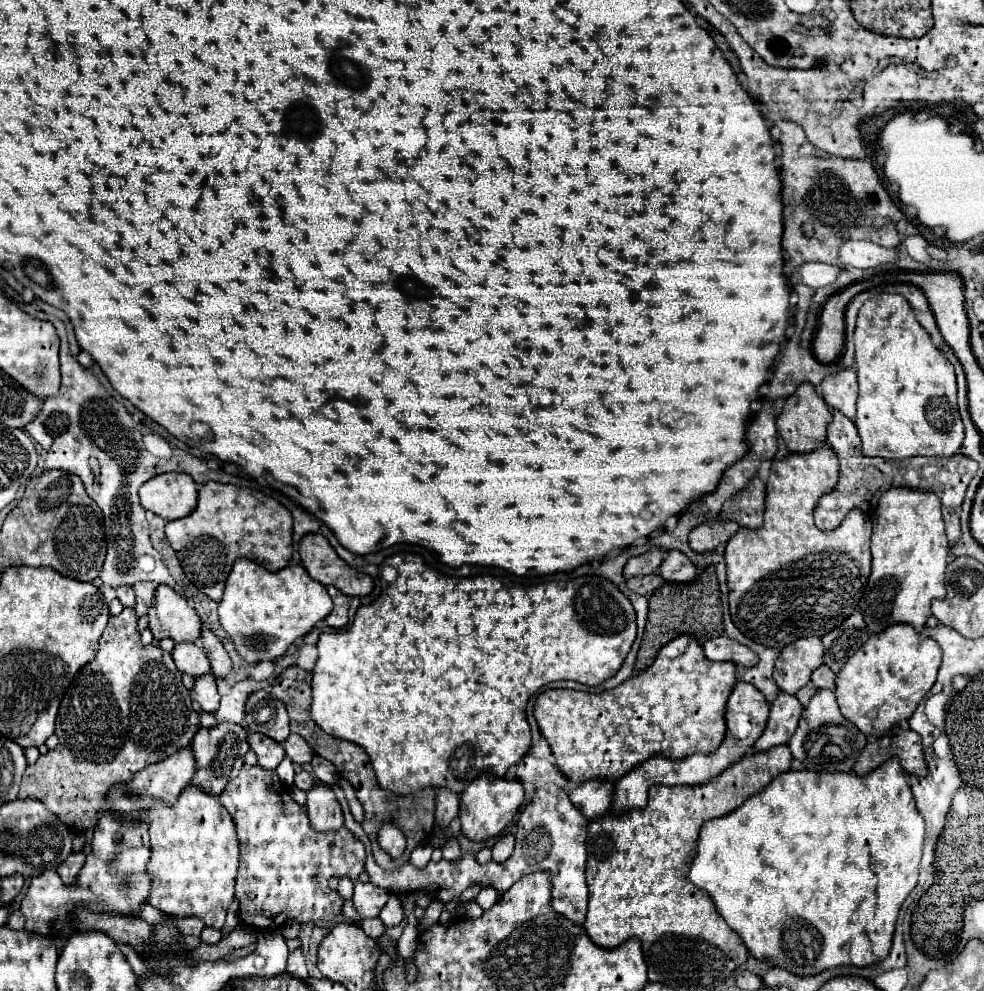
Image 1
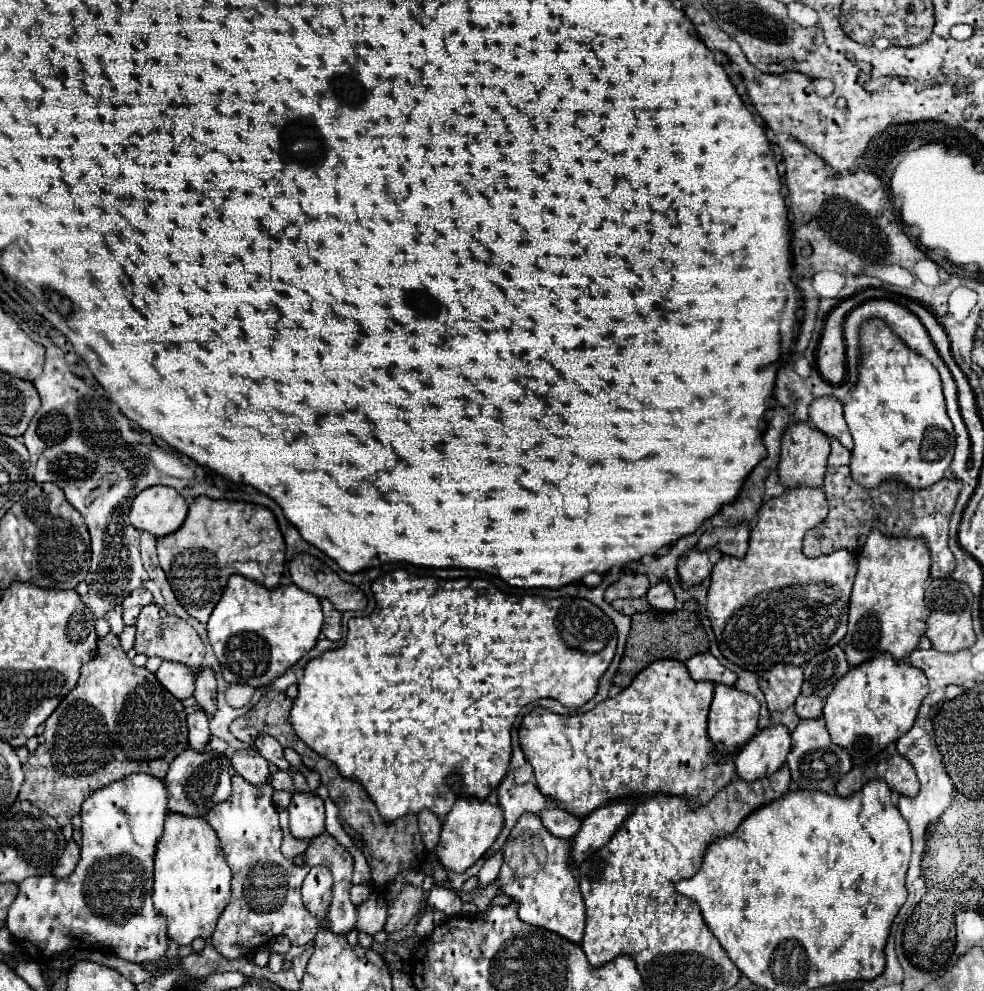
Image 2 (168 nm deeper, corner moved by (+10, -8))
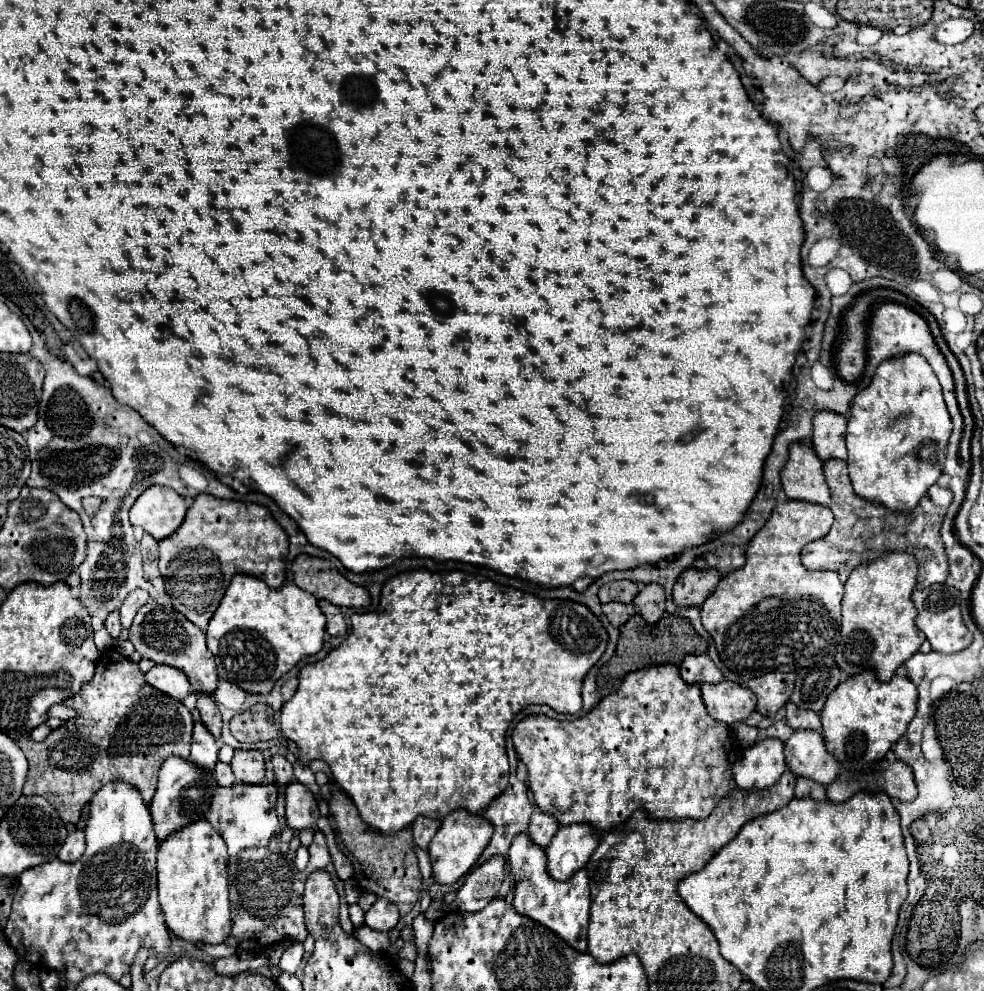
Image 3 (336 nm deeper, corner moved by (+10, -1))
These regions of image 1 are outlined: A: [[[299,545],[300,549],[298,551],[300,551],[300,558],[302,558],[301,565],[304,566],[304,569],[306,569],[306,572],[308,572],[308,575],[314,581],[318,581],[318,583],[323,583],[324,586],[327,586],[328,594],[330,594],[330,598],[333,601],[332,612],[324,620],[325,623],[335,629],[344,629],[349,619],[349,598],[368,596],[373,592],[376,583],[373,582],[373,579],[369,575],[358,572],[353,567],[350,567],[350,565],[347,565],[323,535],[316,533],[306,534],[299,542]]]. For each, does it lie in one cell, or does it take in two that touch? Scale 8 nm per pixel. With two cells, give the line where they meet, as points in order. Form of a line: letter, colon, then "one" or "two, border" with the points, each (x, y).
A: two, border (327, 586), (333, 585), (348, 598)

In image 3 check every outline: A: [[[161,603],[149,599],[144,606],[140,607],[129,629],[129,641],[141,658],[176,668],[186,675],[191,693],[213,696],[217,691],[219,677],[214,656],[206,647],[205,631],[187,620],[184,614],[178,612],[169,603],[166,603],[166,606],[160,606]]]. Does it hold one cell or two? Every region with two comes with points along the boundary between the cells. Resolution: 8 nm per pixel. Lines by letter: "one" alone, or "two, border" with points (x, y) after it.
A: one

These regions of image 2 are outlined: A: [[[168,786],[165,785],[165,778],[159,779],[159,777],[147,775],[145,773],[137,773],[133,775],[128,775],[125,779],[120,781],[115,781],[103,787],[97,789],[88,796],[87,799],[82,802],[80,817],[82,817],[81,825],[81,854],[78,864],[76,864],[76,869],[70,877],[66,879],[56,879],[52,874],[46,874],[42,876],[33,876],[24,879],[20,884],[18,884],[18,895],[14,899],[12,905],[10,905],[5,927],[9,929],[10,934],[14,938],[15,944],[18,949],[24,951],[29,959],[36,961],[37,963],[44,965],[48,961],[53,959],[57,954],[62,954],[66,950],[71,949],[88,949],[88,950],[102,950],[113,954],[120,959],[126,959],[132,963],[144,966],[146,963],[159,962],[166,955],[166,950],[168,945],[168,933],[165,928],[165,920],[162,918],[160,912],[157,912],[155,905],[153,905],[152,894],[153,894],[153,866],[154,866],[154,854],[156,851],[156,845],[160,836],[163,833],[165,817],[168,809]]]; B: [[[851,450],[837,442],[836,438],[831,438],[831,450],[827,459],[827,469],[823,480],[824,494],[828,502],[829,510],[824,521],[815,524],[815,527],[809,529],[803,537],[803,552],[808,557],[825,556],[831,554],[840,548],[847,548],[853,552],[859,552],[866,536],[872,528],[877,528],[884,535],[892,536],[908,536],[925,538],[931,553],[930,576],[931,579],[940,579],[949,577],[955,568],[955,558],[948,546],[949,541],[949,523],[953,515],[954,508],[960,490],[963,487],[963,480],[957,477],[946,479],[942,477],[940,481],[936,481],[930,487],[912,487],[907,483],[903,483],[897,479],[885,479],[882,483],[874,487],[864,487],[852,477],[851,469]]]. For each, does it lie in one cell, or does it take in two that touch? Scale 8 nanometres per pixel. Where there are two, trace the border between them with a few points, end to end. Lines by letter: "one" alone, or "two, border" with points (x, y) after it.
A: one
B: one

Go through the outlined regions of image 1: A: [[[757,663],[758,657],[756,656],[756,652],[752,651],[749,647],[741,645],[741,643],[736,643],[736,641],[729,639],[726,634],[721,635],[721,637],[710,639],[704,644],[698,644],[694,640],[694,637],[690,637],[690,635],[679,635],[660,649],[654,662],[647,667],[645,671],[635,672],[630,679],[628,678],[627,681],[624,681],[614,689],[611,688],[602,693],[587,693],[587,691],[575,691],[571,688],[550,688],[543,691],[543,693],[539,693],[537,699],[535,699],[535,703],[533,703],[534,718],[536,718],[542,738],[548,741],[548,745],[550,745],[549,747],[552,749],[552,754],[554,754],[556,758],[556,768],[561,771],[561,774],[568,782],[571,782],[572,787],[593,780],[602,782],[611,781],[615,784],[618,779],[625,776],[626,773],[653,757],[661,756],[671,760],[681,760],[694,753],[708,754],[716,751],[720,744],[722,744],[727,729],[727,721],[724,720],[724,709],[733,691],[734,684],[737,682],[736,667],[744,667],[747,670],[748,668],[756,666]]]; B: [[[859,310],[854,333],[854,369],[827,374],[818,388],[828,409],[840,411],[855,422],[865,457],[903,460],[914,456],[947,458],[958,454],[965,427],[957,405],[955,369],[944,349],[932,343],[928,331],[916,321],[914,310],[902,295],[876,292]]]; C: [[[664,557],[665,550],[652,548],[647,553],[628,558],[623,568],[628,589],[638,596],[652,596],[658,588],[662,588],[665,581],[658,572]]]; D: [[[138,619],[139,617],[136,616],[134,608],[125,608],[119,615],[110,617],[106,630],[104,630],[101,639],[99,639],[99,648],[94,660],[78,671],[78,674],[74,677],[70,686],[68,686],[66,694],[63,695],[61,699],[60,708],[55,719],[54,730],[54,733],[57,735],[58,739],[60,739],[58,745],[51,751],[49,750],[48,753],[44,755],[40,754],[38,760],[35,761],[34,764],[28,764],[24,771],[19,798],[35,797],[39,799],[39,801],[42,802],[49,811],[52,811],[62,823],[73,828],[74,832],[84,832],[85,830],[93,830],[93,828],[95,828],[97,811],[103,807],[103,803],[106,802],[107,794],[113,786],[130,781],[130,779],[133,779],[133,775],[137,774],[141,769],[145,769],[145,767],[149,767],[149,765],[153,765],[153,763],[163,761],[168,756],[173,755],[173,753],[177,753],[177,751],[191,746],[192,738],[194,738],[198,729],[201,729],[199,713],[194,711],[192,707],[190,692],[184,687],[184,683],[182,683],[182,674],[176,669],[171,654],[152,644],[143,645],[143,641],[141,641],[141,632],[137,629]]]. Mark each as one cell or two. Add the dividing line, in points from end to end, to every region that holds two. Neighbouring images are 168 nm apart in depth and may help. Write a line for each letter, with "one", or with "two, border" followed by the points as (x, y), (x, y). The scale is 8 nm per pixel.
A: two, border (701, 644), (701, 649), (708, 658), (717, 661), (728, 660), (737, 665)
B: two, border (854, 369), (857, 381), (855, 421)
C: two, border (657, 573), (631, 576), (626, 580)
D: one

